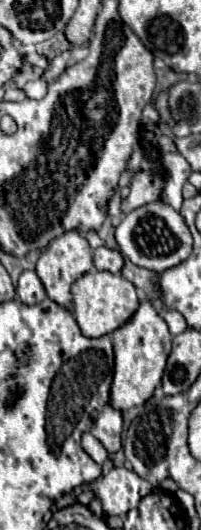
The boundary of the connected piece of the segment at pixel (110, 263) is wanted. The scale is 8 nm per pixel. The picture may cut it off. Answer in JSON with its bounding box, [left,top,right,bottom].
[93,247,123,273]

